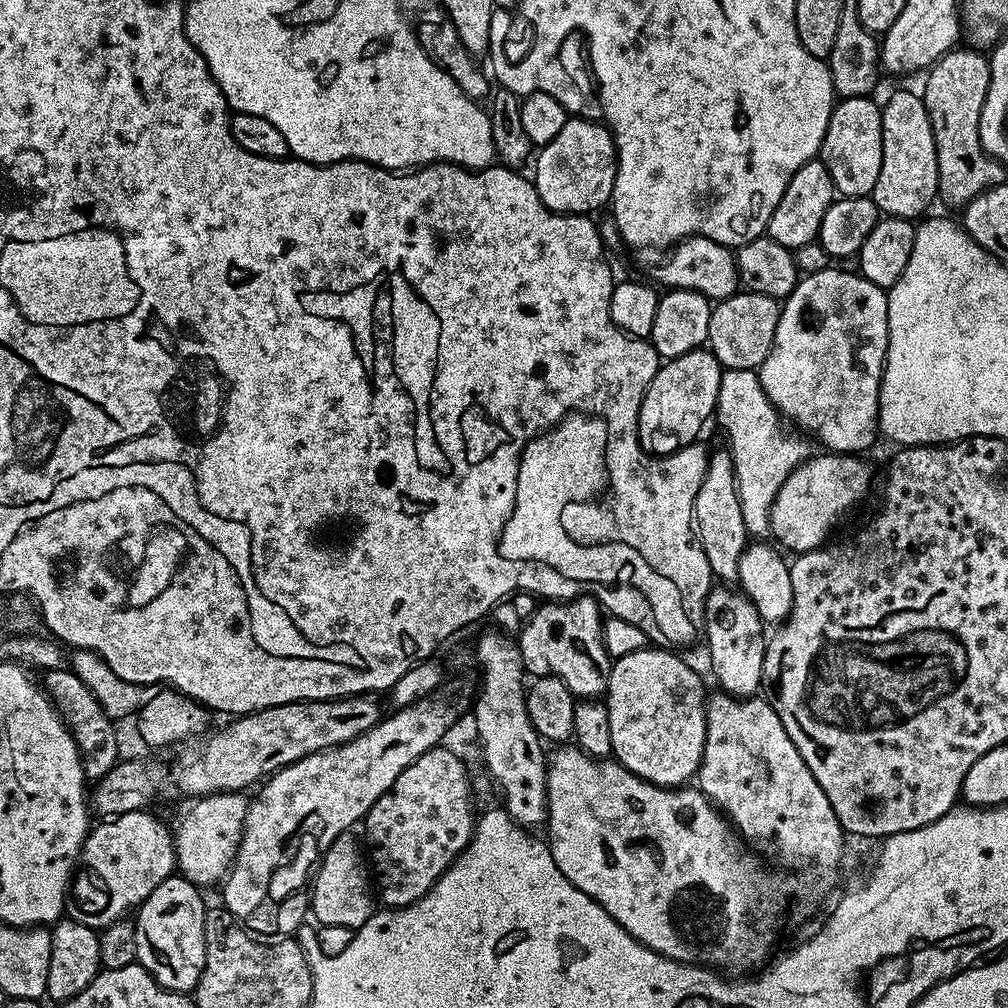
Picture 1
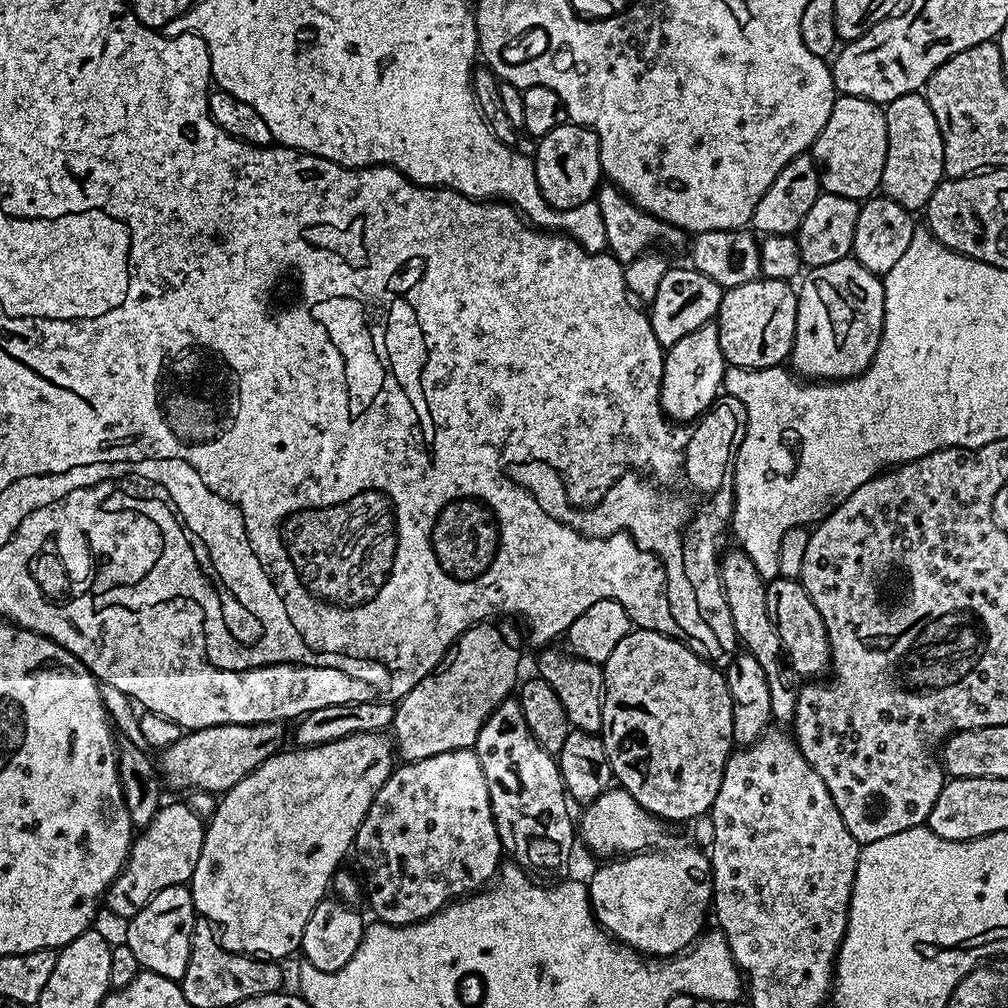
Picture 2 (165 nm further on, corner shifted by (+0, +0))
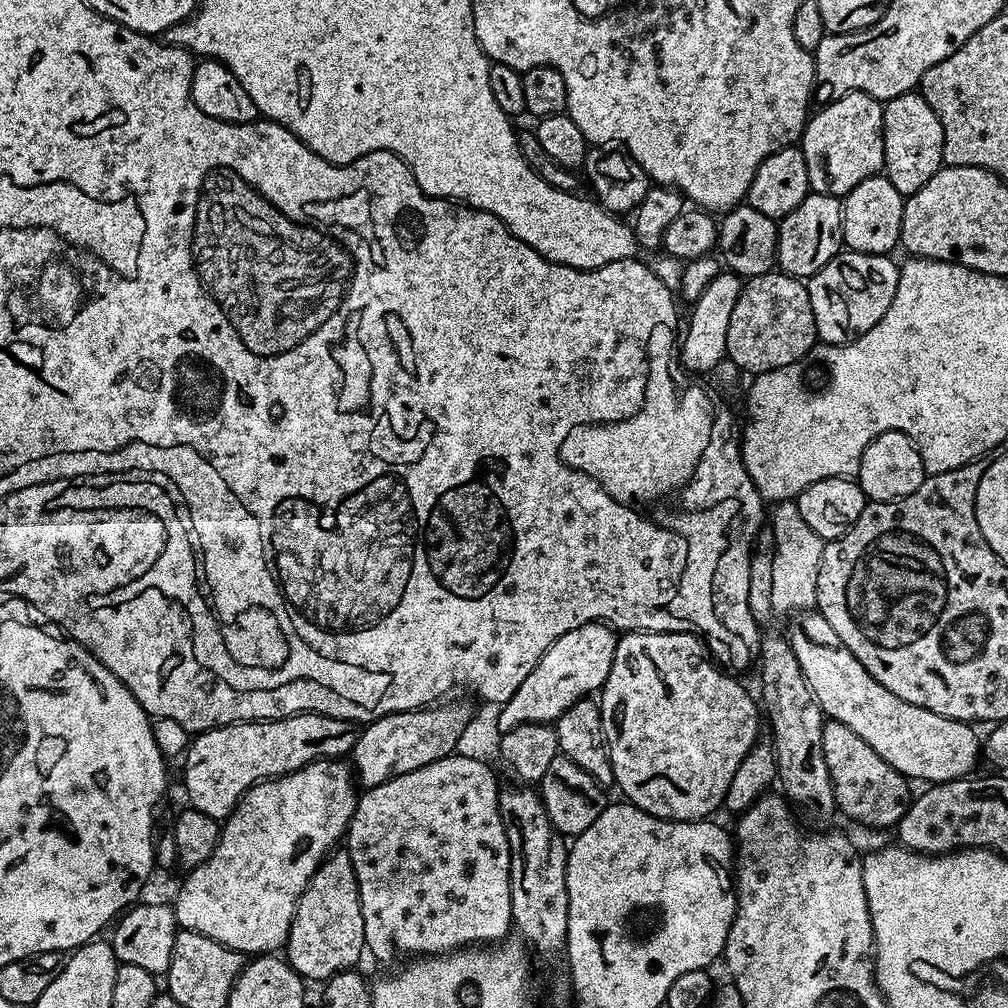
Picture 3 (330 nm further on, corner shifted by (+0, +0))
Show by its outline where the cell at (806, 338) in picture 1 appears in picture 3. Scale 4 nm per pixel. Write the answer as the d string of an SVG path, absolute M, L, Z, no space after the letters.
M842 250L833 260L826 262L822 270L818 270L812 276L807 277L808 293L810 294L810 306L814 310L814 322L816 323L817 337L825 344L849 344L851 340L857 340L870 326L890 310L890 302L894 302L894 290L898 290L898 278L900 277L900 264L892 261L891 255L875 256L865 252L853 252Z

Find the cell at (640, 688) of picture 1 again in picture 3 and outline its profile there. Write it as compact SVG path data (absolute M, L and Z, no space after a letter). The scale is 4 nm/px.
M626 632L617 639L614 650L614 662L610 666L610 674L604 687L598 693L598 703L604 727L604 742L608 746L608 761L612 764L612 779L615 787L624 791L623 799L629 804L646 810L651 816L663 820L703 820L713 815L712 811L724 803L724 795L730 786L730 778L734 778L734 770L746 758L746 754L757 743L756 731L762 728L762 712L757 701L739 684L735 675L727 671L719 672L717 665L704 653L705 641L691 632Z

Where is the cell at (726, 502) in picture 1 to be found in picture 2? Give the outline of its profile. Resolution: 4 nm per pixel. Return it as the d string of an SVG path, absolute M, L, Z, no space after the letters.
M733 550L727 556L728 553L719 563L720 581L724 587L726 606L730 606L730 618L734 622L737 641L742 645L743 651L749 652L758 662L758 666L762 666L766 674L766 682L770 686L770 710L773 721L777 725L791 725L796 719L801 685L798 683L796 673L791 667L786 666L782 659L778 630L768 609L769 585L760 577L758 570L754 570L754 562L750 562L745 552Z

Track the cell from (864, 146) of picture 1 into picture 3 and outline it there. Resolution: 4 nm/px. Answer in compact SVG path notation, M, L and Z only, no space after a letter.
M847 92L842 98L823 105L809 115L804 126L804 135L798 141L798 147L806 158L808 186L812 192L827 196L848 195L858 182L866 182L866 178L877 175L884 166L884 104L865 92Z

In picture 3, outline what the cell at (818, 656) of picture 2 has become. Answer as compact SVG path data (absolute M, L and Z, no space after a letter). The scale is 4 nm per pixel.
M809 610L801 612L795 617L796 620L792 624L792 632L787 633L788 641L792 643L794 654L798 658L798 666L802 666L802 674L806 678L806 682L810 686L810 690L814 694L814 698L818 702L818 706L824 711L828 720L837 720L842 722L845 730L858 734L858 738L862 738L862 742L866 742L866 746L870 746L870 750L874 750L874 754L878 754L878 758L885 760L890 766L894 766L894 770L901 772L909 781L928 780L929 785L945 784L948 780L963 780L969 774L977 771L976 763L982 760L982 740L976 737L976 732L971 723L963 720L951 720L942 714L934 714L934 710L926 710L922 706L914 706L914 702L906 702L906 698L898 698L898 694L890 694L890 690L886 690L886 686L882 686L882 682L878 682L878 678L874 678L870 674L870 670L866 670L866 666L862 666L862 662L858 662L858 658L854 658L854 654L850 654L850 650L845 648L842 638L838 638L838 634L834 634L834 626L830 626L830 622L826 622L826 618L818 610Z

